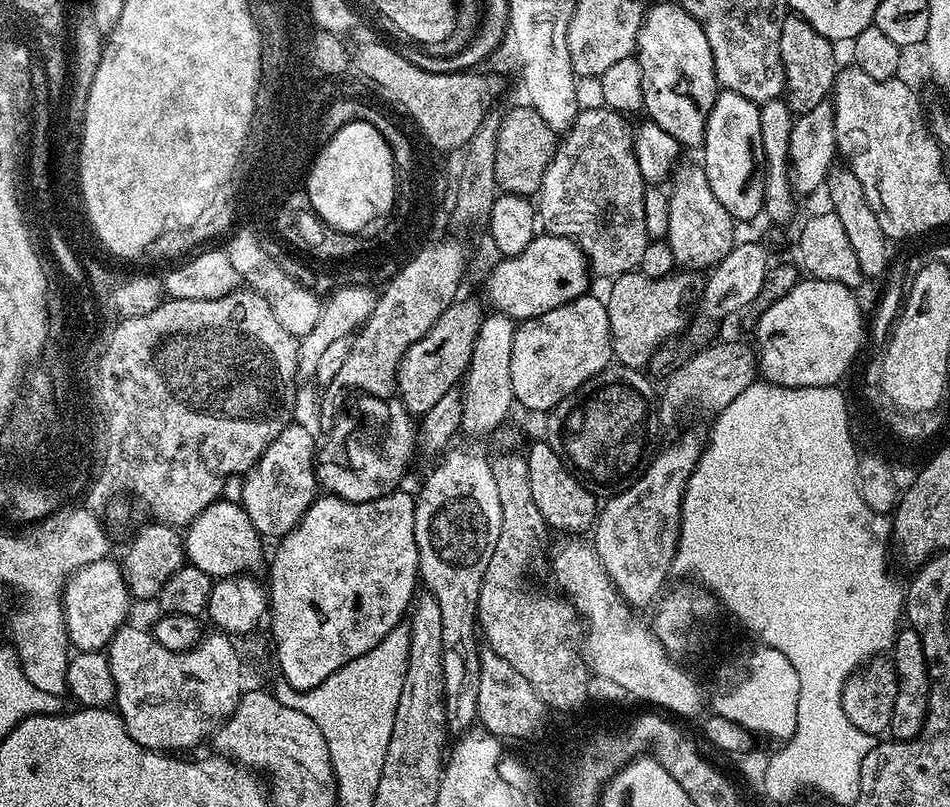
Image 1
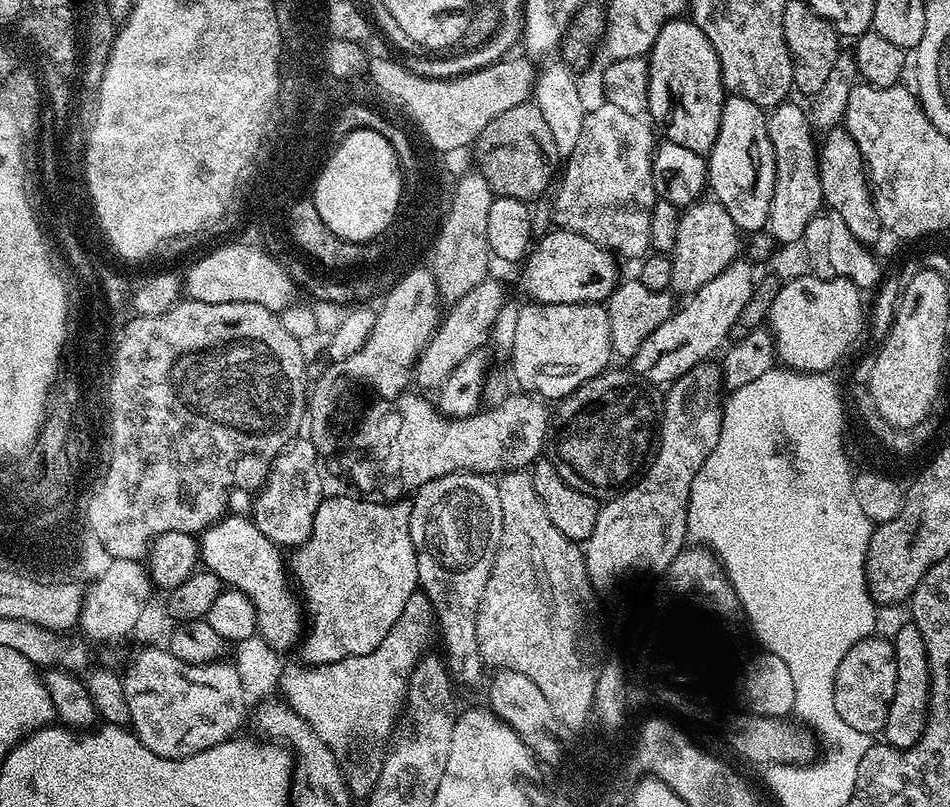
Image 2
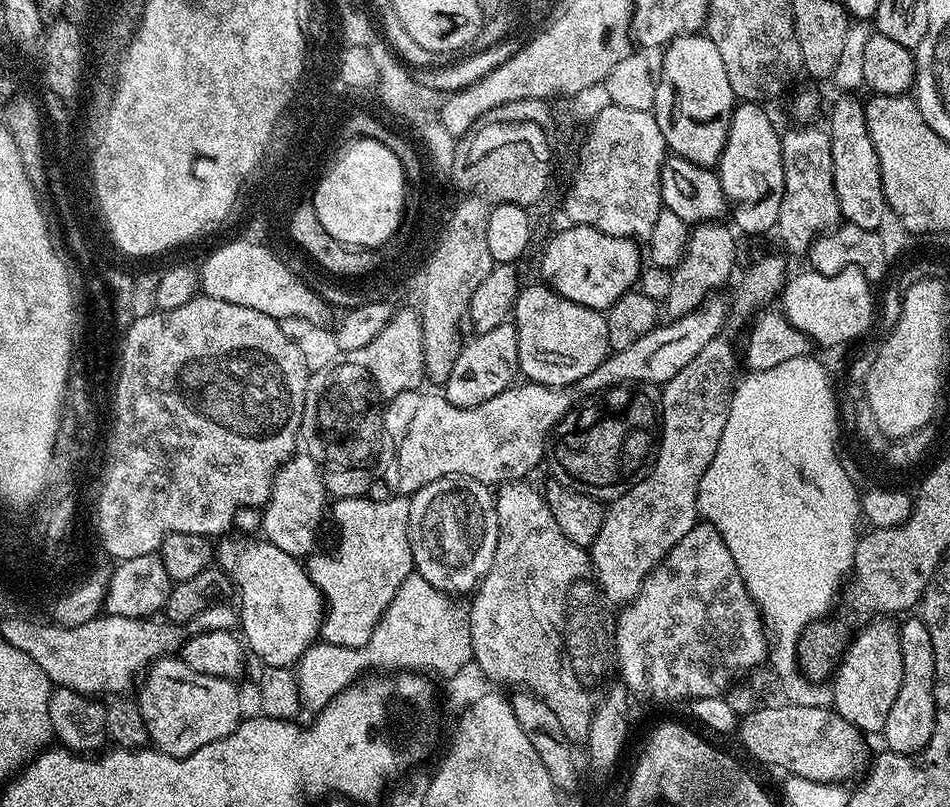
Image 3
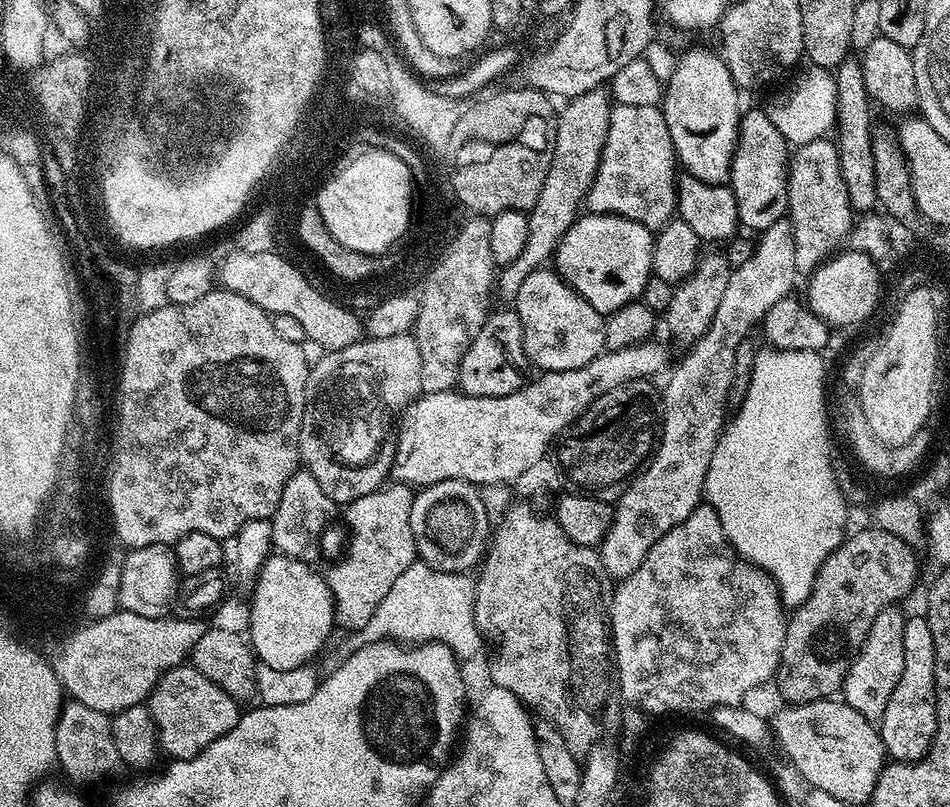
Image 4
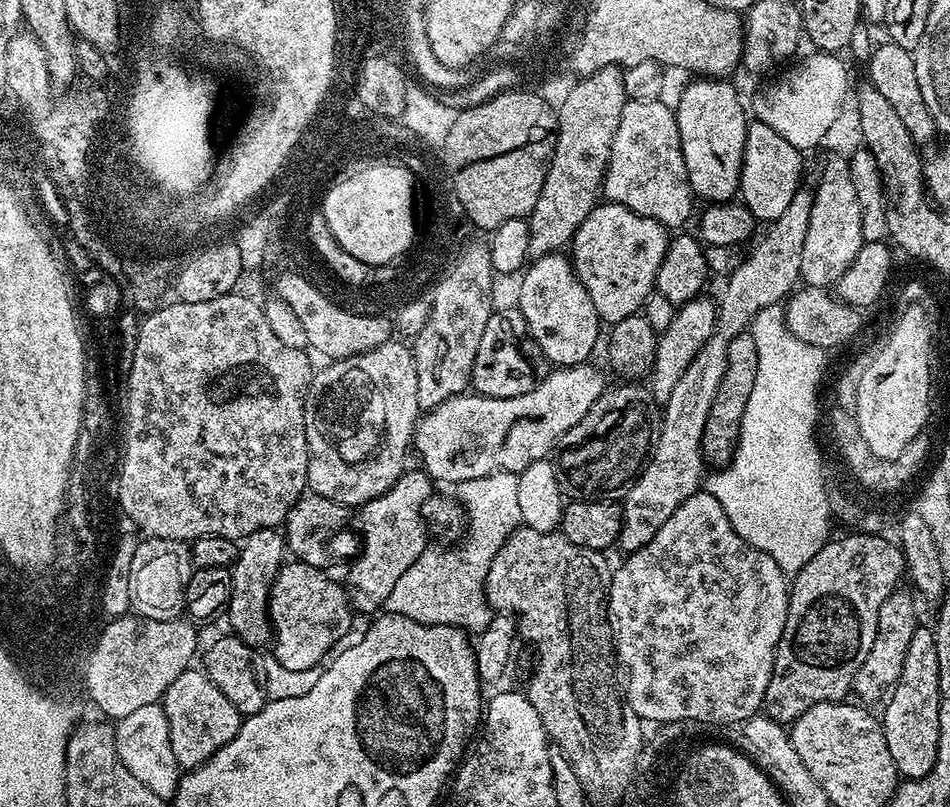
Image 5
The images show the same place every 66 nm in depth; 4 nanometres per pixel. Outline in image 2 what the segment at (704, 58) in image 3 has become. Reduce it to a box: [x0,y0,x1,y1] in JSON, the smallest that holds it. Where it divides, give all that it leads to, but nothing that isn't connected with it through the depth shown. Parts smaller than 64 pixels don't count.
[646,19,726,154]

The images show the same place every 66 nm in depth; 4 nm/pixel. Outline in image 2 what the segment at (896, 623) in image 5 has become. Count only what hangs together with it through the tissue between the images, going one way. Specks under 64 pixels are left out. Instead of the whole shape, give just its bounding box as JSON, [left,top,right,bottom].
[834,634,898,737]

